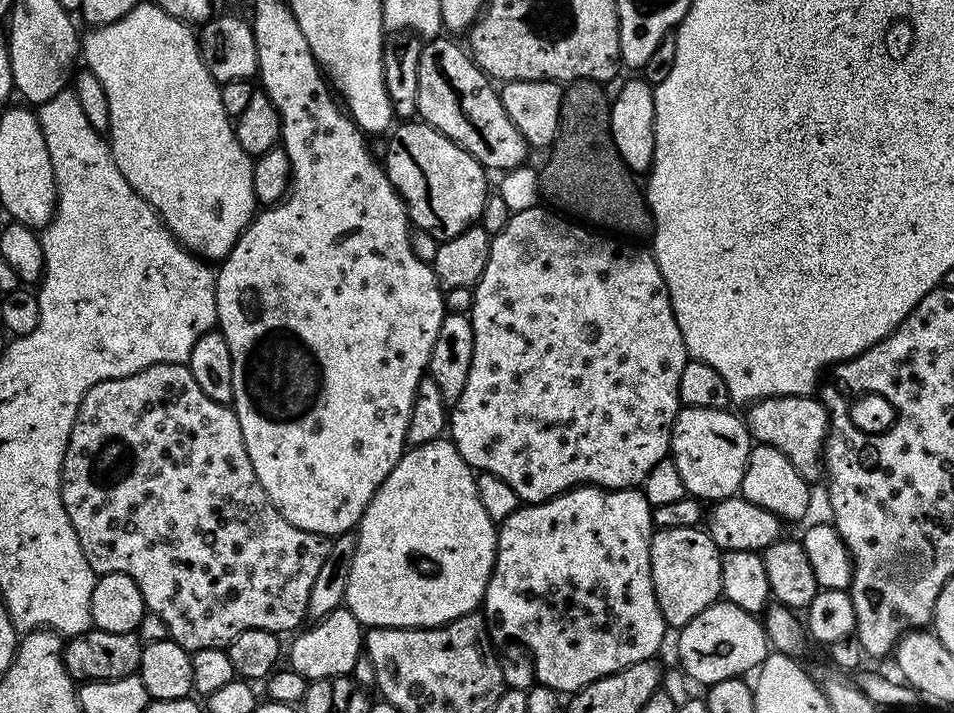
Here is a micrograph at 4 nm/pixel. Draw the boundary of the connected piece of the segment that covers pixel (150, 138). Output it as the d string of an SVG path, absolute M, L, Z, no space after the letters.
M140 2L134 10L130 10L130 14L118 18L118 22L110 22L101 28L85 31L82 36L82 60L83 63L84 60L88 63L85 64L87 71L93 72L98 82L102 82L102 90L106 90L106 98L110 102L110 126L106 136L112 146L114 162L118 170L122 170L122 178L126 178L126 182L134 186L137 194L160 215L162 222L174 234L176 241L183 244L192 255L208 262L224 260L230 254L234 242L238 242L238 238L248 229L248 223L258 211L252 177L253 157L244 153L242 146L238 146L233 121L226 114L226 110L222 110L220 84L210 74L210 70L206 70L204 59L200 57L197 33L178 18L170 18L170 14L166 14L158 6L150 2Z

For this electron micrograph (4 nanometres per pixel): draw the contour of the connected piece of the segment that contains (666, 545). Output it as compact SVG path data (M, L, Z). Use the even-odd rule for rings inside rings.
M703 527L662 528L653 531L650 566L654 594L658 610L662 610L662 618L669 629L686 627L694 618L698 618L698 614L702 614L702 610L721 599L721 555L721 549L717 548Z

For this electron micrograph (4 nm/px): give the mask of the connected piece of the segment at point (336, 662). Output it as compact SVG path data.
M346 606L334 610L330 614L326 614L326 618L311 623L303 630L297 631L291 637L292 649L287 649L287 663L298 674L302 674L305 680L311 682L321 680L322 678L334 678L335 676L346 676L354 670L354 662L358 662L358 658L362 654L364 648L365 629L362 627L358 618L354 618L354 614Z

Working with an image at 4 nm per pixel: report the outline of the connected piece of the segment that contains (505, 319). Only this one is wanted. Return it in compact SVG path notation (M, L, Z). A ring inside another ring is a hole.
M543 207L511 213L506 226L492 237L490 262L486 262L486 270L482 270L482 278L476 283L473 294L470 319L474 330L474 358L470 358L470 375L466 377L462 398L450 408L450 439L458 454L462 454L464 461L476 472L498 474L524 504L541 504L581 486L610 489L643 485L646 474L669 455L672 423L682 407L678 378L682 378L682 366L690 359L655 255L635 248L632 245L635 243L601 234L583 223L565 218L559 211Z

